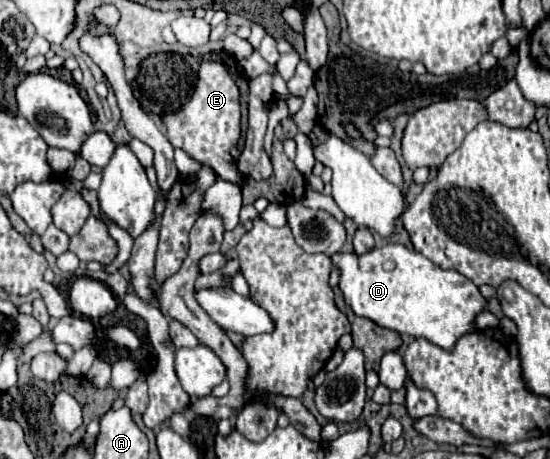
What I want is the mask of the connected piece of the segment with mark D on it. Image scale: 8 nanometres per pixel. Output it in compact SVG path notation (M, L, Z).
M389 243L361 257L355 253L335 253L331 259L341 271L339 287L355 315L415 339L425 337L445 351L451 351L463 335L477 331L475 319L487 309L487 299L471 279L453 269L441 269L431 259L403 245Z

